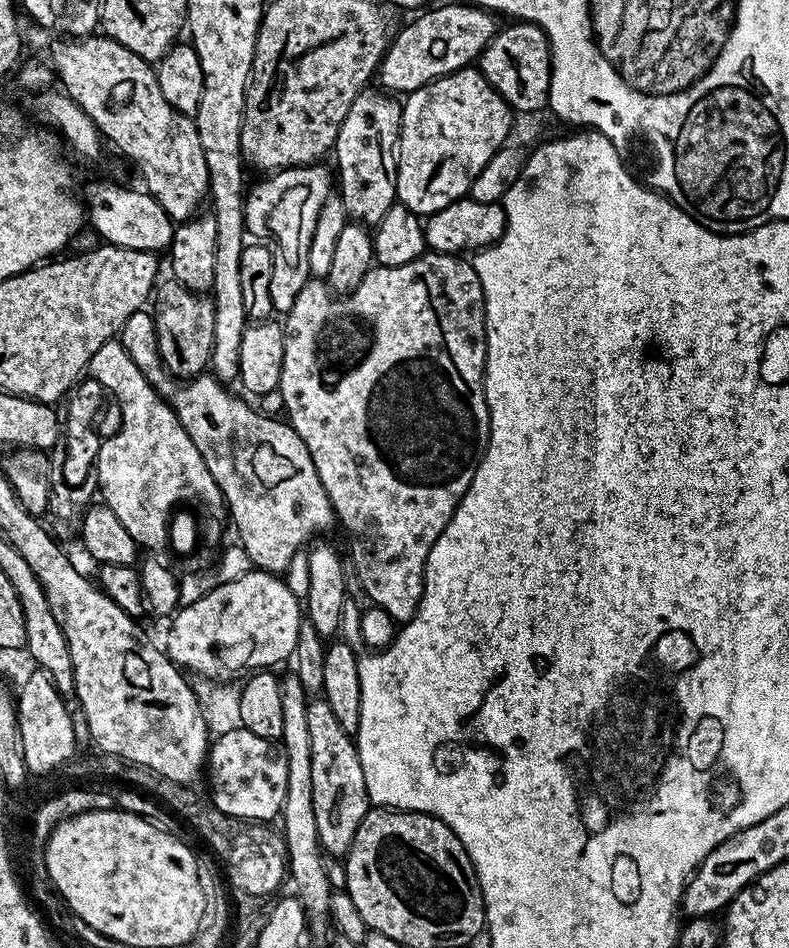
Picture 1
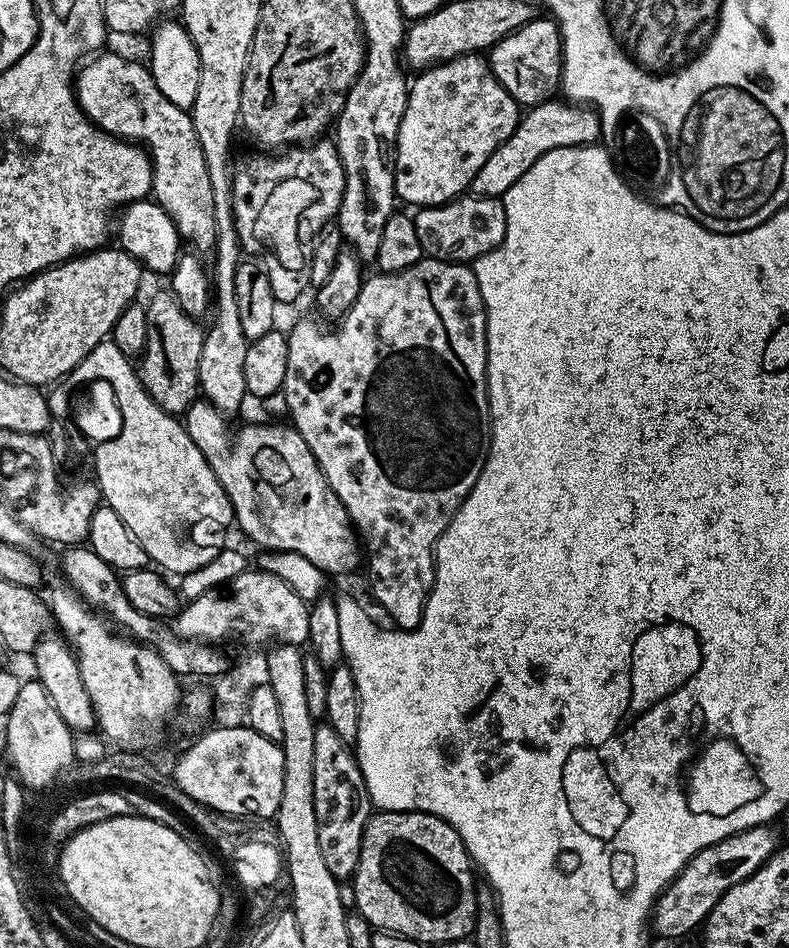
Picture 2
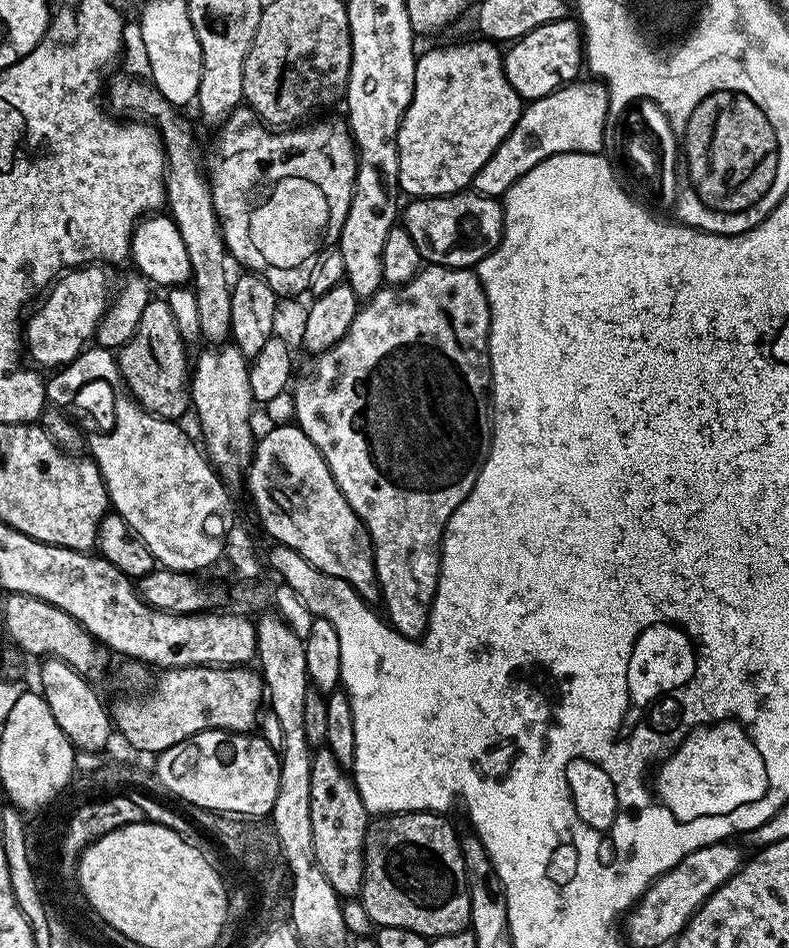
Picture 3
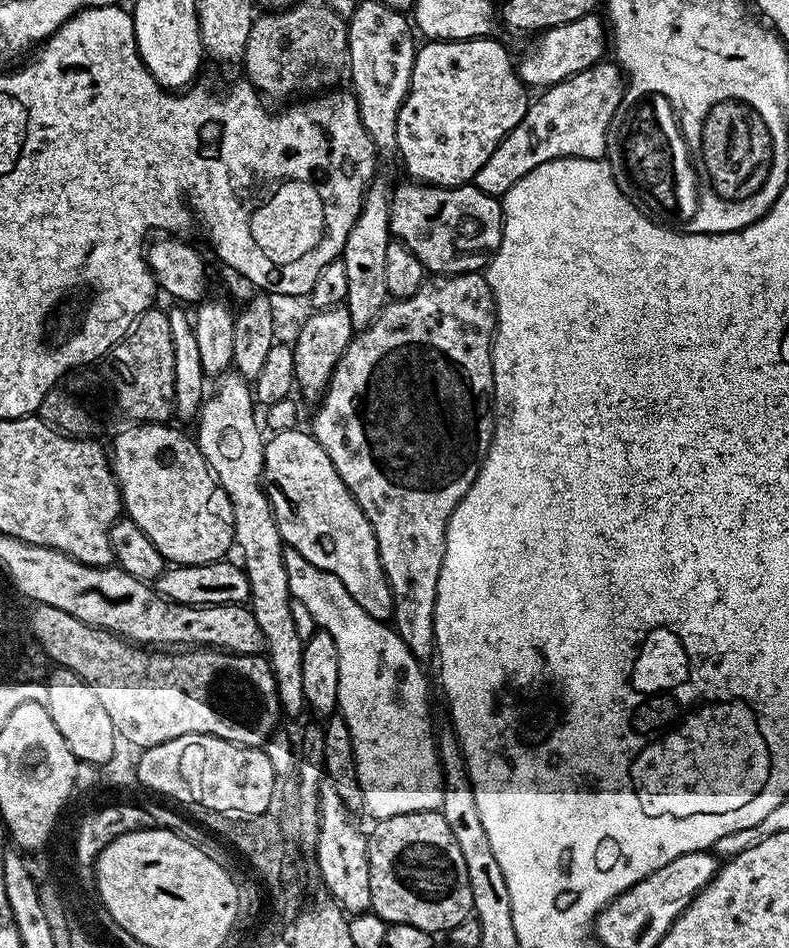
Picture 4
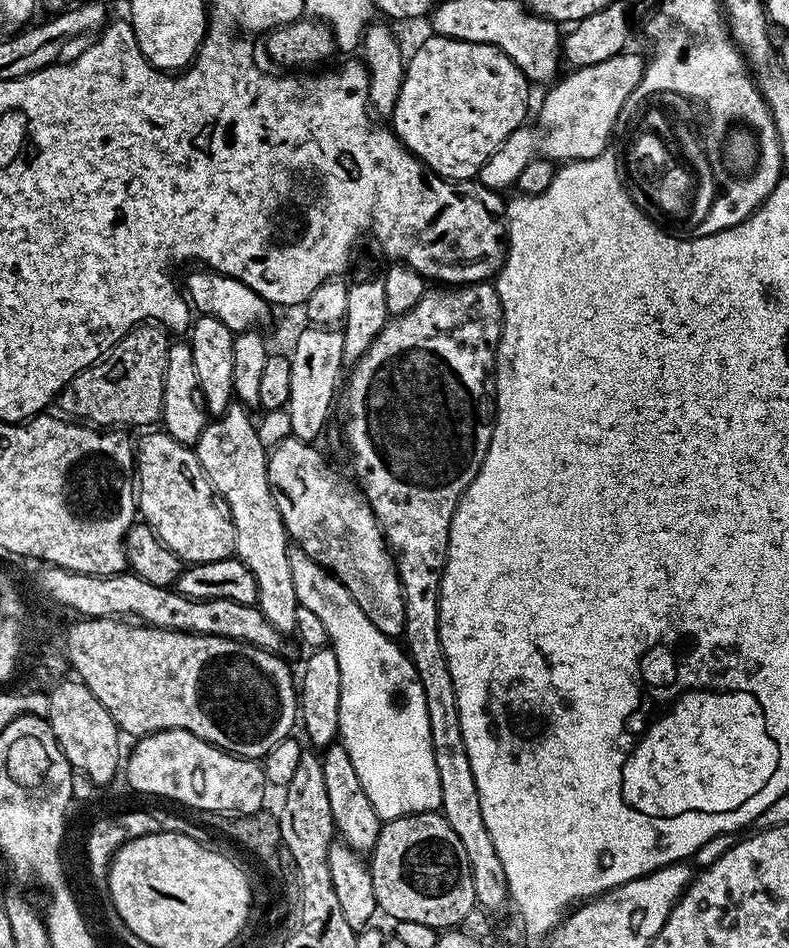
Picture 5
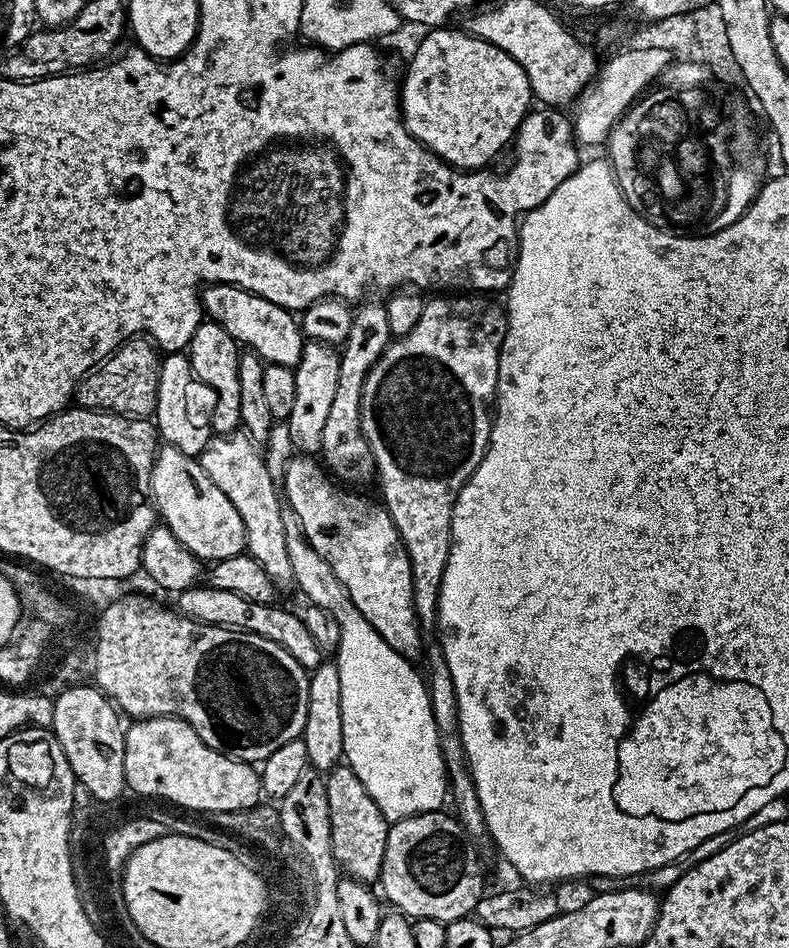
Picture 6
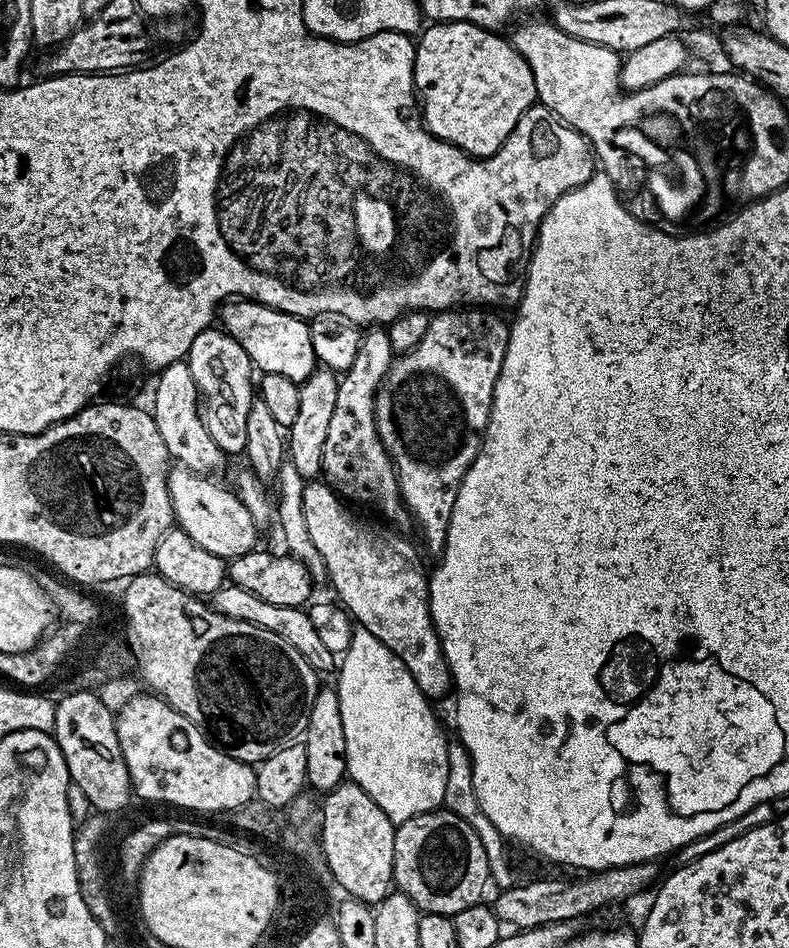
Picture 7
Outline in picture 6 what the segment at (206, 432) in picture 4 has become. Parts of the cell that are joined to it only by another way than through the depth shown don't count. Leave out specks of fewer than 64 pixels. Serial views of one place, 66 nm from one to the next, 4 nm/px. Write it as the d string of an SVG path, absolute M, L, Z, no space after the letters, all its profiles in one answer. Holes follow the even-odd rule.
M243 431L213 435L207 450L199 456L202 470L234 502L234 510L242 514L246 526L246 552L266 570L273 584L293 583L290 554L286 554L286 526L282 526L282 496L277 481L270 478L270 470L261 449Z

